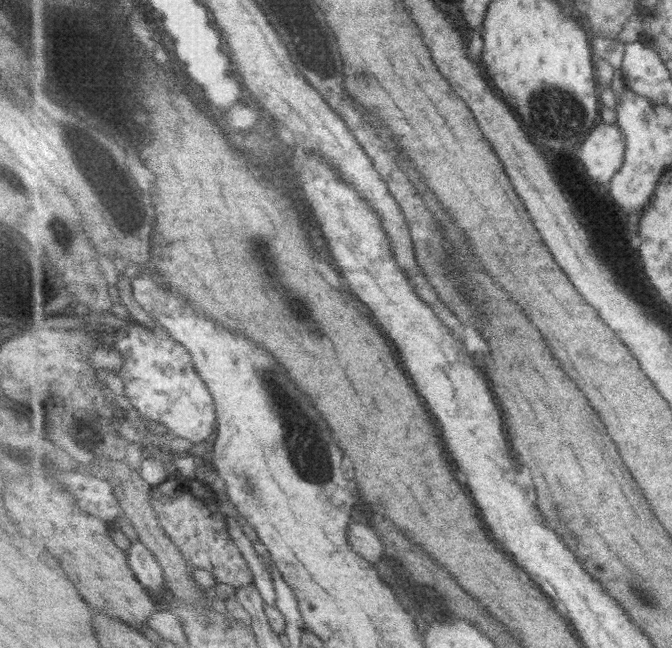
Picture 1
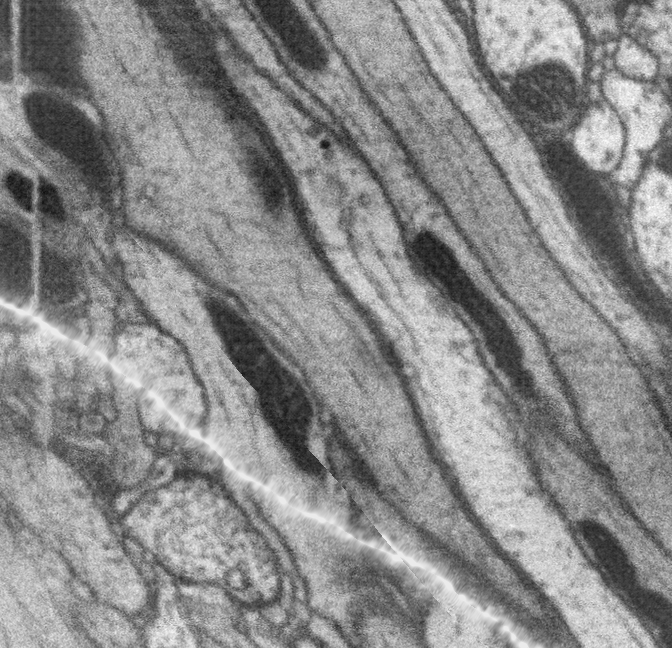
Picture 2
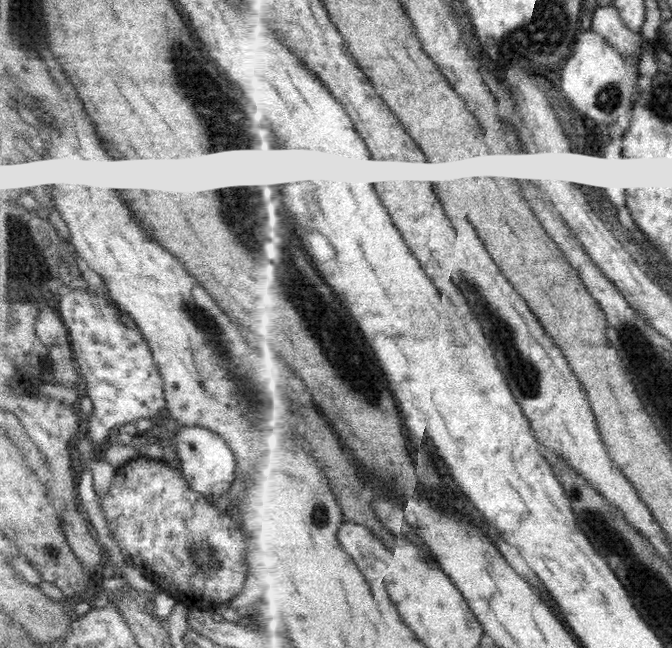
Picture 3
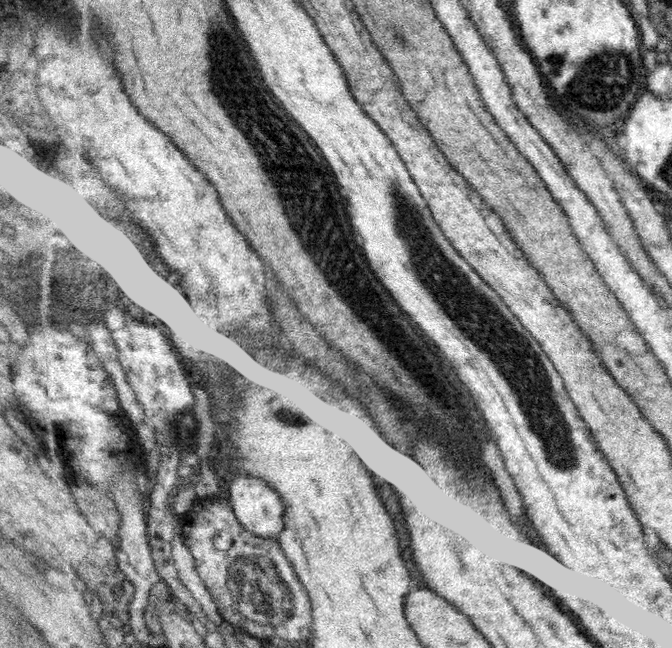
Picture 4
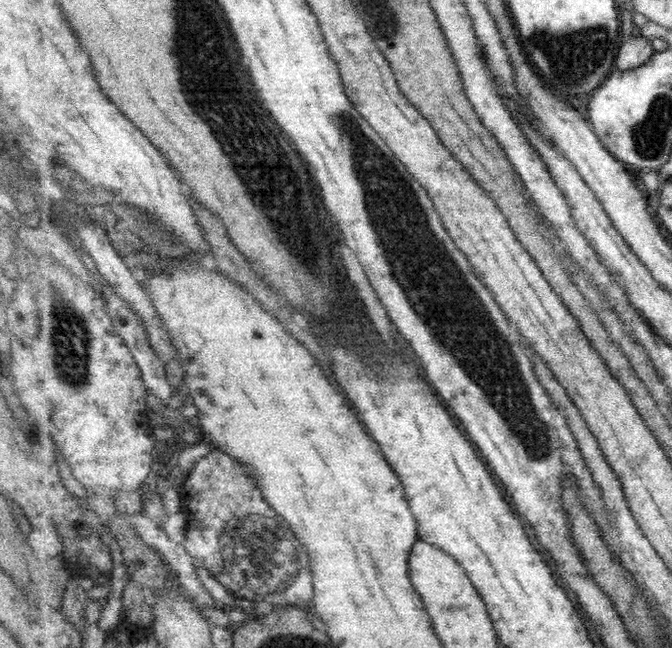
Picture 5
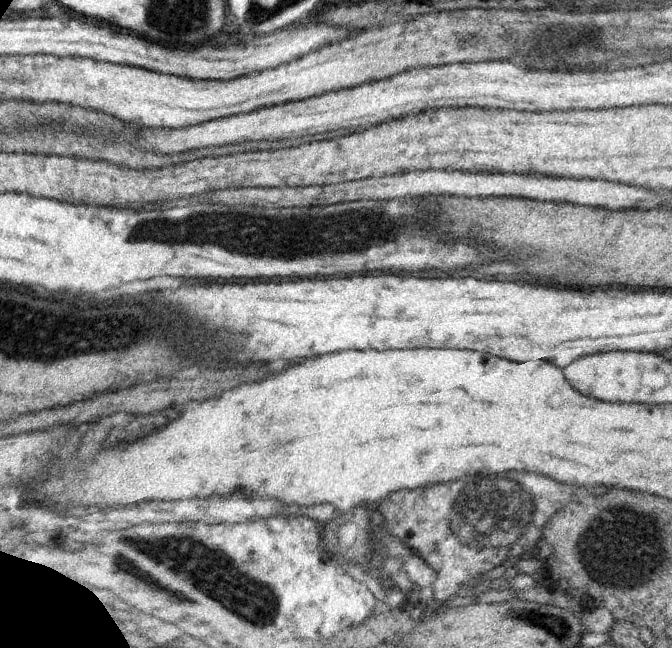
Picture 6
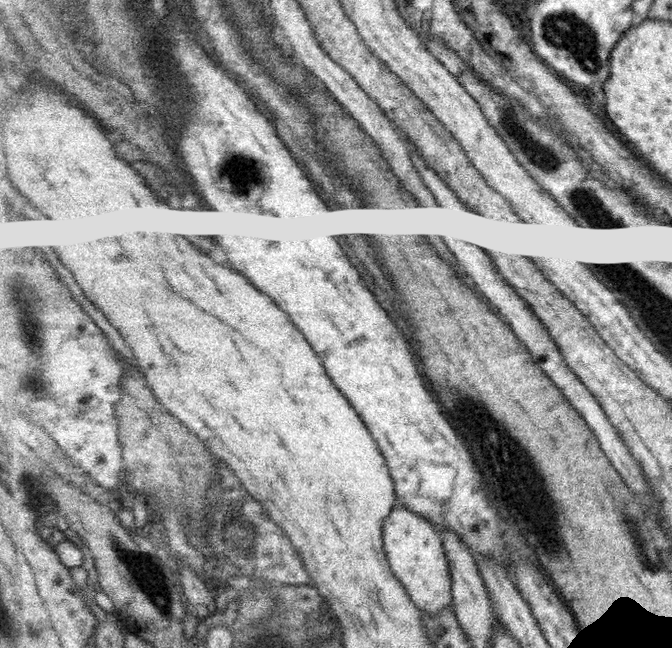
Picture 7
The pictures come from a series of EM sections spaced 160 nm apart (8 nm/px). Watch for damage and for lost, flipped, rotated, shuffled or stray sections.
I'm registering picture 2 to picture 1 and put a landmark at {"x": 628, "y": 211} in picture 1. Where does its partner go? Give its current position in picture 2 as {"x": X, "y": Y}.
{"x": 618, "y": 206}

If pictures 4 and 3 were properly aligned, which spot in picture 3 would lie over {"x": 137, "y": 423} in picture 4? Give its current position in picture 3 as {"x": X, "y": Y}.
{"x": 85, "y": 375}

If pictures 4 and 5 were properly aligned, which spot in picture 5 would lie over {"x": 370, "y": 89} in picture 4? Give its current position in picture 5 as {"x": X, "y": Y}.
{"x": 360, "y": 79}

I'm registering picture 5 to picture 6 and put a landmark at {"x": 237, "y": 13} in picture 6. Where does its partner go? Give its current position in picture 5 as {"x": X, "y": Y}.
{"x": 594, "y": 86}

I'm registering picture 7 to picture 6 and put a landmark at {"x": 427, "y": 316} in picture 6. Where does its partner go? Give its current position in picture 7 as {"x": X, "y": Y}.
{"x": 376, "y": 387}

